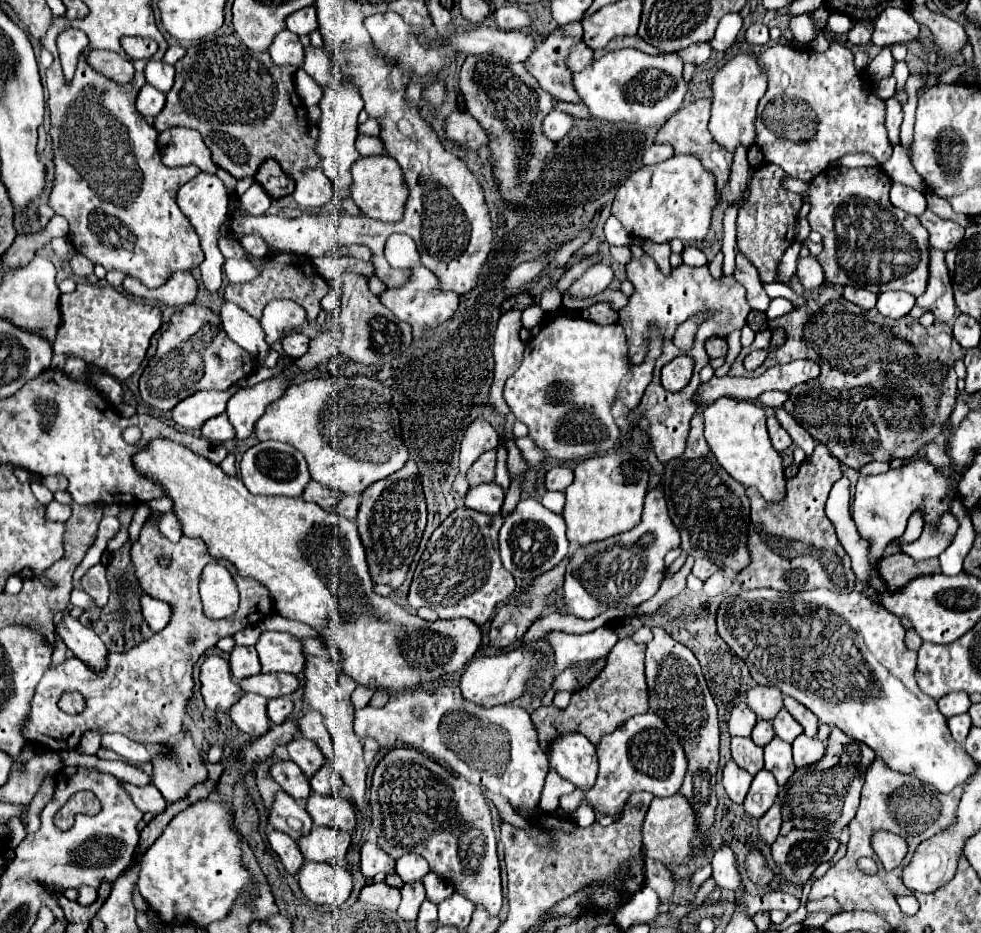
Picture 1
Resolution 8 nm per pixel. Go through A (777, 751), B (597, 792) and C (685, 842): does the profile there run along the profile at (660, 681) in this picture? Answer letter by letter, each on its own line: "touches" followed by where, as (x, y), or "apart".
A: apart
B: touches (679, 742)
C: touches (694, 811)

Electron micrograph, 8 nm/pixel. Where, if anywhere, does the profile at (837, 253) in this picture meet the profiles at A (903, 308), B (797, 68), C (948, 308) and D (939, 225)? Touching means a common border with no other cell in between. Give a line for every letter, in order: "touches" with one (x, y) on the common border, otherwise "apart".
A: touches (898, 290)
B: touches (819, 173)
C: touches (928, 274)
D: touches (925, 230)

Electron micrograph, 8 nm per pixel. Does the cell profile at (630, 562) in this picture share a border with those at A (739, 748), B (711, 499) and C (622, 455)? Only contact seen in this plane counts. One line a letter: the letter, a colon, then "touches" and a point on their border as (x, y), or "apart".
A: apart
B: touches (670, 515)
C: touches (618, 533)

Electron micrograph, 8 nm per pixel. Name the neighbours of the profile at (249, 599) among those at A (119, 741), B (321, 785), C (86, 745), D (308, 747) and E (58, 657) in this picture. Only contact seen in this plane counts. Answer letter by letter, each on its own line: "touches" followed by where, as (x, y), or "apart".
A: touches (126, 737)
B: apart
C: touches (88, 730)
D: apart
E: touches (60, 663)

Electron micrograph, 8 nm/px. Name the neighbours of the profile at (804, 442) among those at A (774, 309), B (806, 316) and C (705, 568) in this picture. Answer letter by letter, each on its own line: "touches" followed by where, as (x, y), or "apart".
A: apart
B: touches (799, 424)
C: apart

